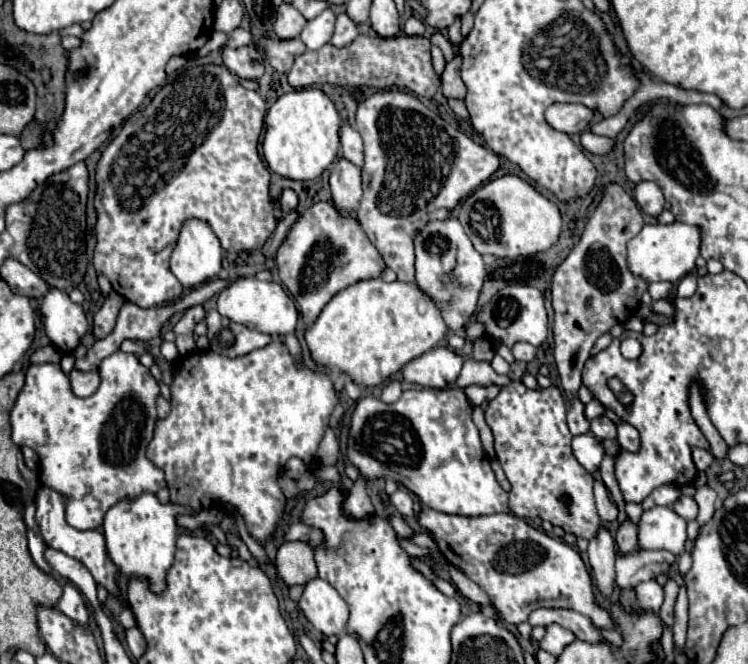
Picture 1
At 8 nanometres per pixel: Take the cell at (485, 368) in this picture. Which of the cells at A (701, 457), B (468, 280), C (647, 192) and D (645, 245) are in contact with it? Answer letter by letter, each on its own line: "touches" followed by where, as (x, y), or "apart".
A: apart
B: apart
C: apart
D: apart

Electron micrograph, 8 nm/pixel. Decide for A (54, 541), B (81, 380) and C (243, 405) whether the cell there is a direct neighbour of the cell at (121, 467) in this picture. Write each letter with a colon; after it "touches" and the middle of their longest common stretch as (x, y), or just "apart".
A: touches (64, 510)
B: touches (87, 395)
C: touches (151, 459)

